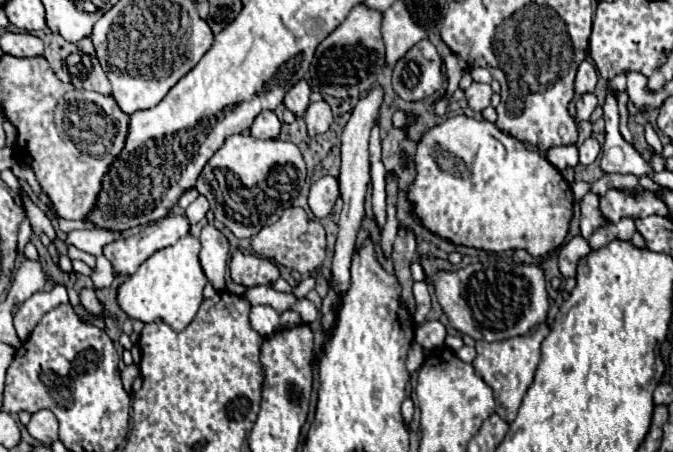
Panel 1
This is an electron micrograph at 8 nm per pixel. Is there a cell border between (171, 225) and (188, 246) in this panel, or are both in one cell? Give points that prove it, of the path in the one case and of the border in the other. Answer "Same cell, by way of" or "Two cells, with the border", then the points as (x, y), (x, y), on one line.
Two cells, with the border (123, 278), (135, 274), (136, 270), (154, 252), (168, 246), (173, 246), (180, 238), (187, 236), (189, 233)

